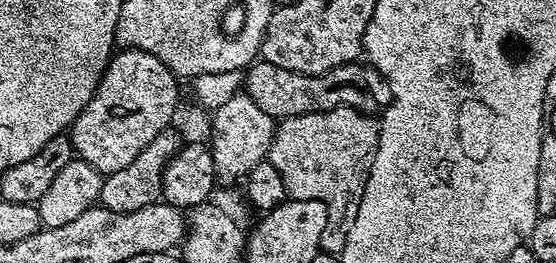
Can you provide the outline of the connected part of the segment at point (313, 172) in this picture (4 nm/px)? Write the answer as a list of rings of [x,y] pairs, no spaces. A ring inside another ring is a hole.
[[[335,108],[325,112],[311,112],[283,119],[273,135],[272,148],[267,159],[279,170],[288,187],[288,195],[294,200],[320,200],[340,219],[341,229],[352,227],[360,204],[364,201],[364,187],[372,174],[372,163],[380,145],[380,126],[377,117],[367,116],[359,108]]]

